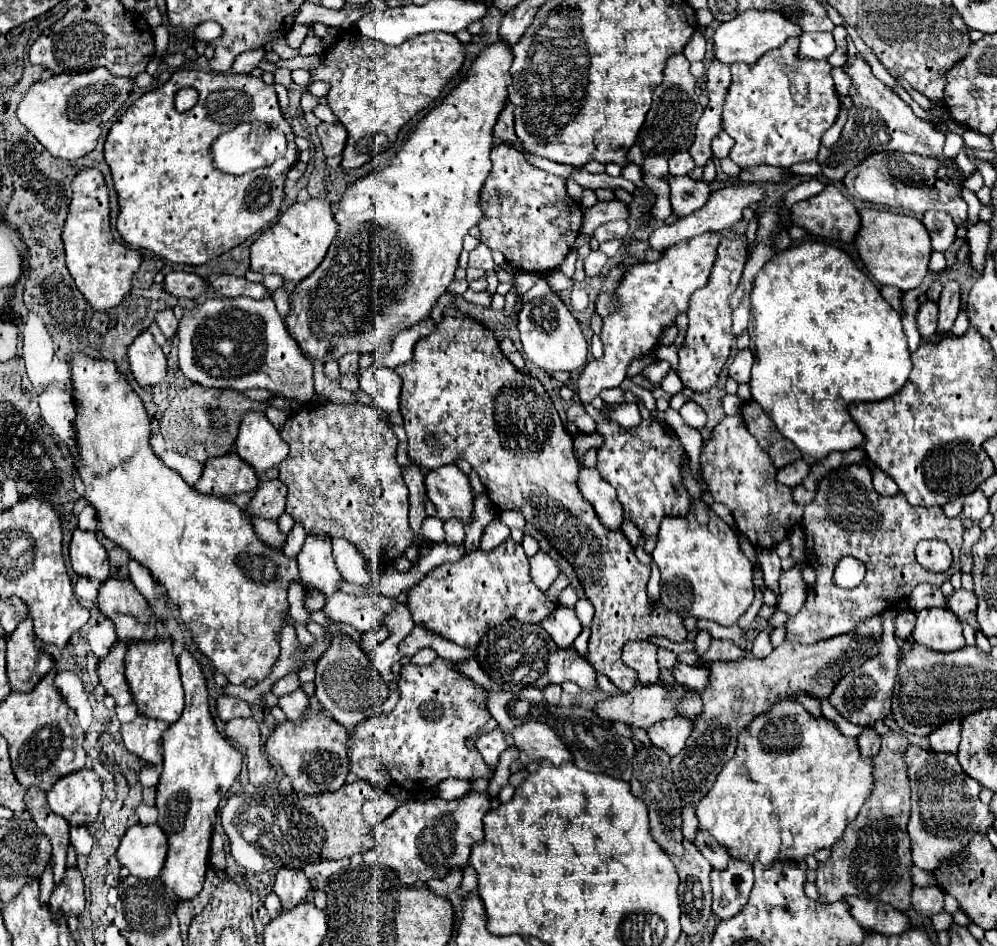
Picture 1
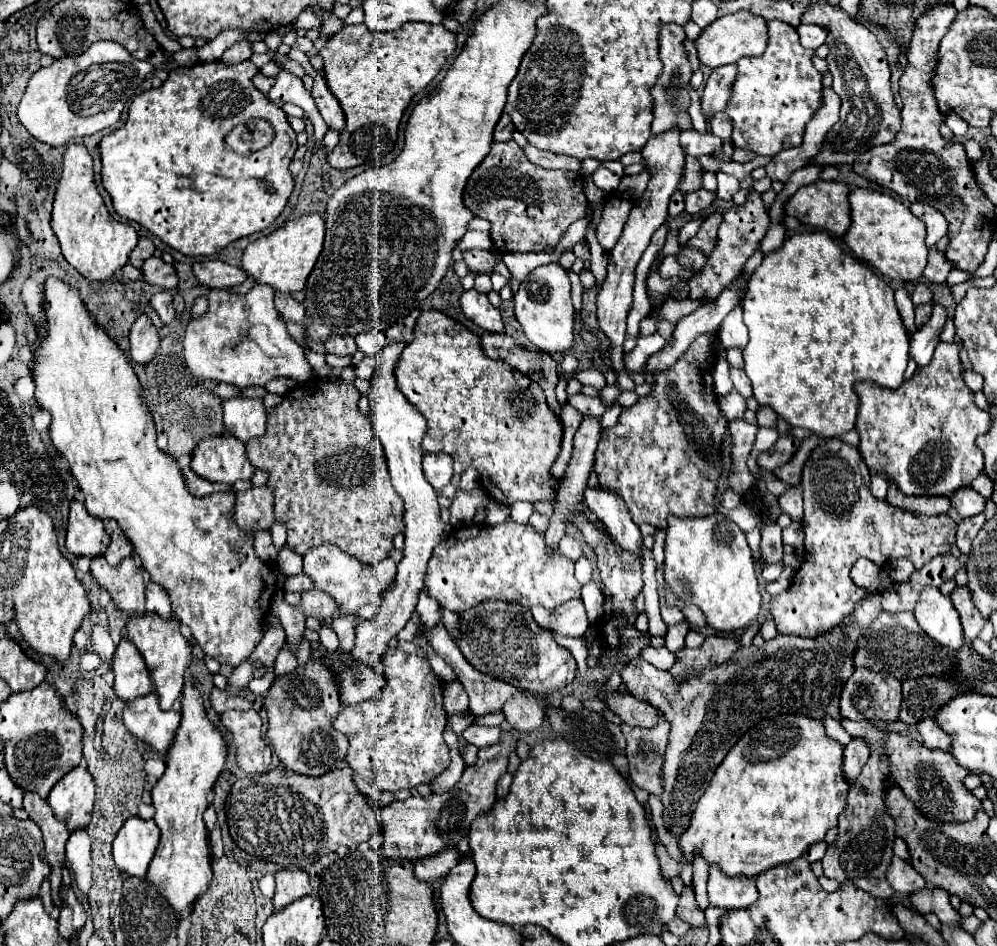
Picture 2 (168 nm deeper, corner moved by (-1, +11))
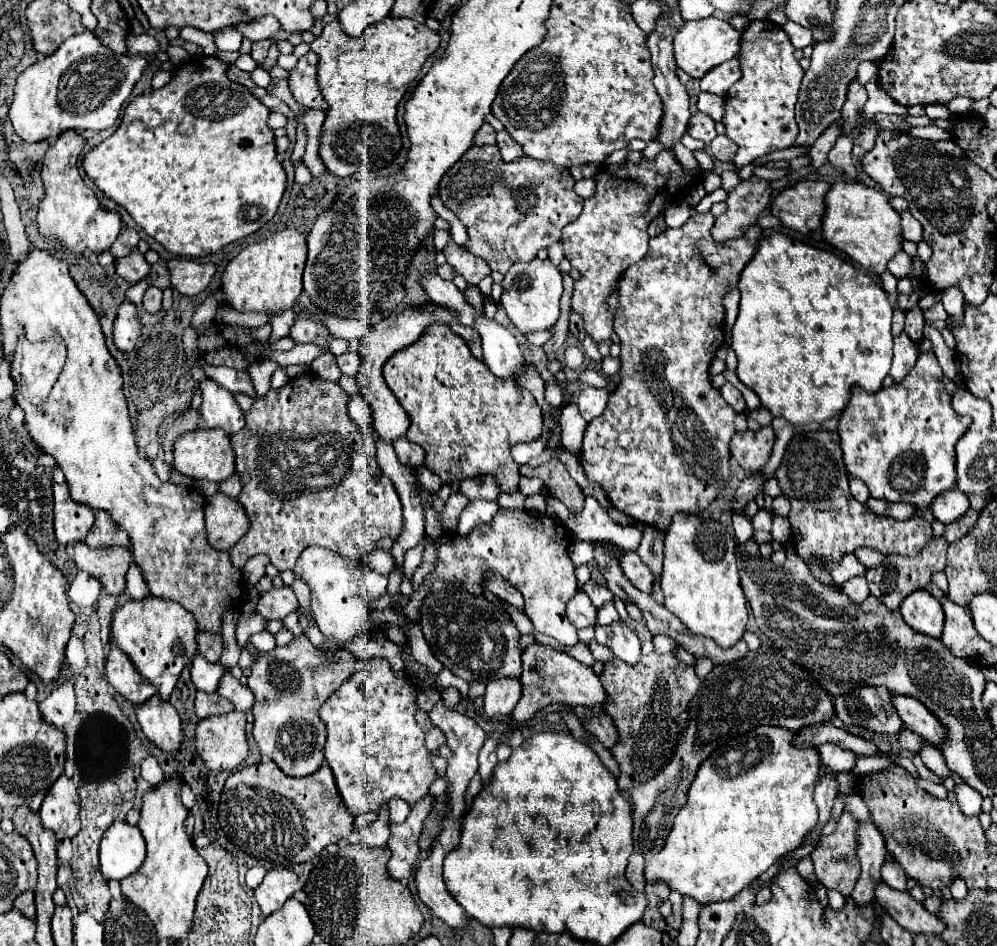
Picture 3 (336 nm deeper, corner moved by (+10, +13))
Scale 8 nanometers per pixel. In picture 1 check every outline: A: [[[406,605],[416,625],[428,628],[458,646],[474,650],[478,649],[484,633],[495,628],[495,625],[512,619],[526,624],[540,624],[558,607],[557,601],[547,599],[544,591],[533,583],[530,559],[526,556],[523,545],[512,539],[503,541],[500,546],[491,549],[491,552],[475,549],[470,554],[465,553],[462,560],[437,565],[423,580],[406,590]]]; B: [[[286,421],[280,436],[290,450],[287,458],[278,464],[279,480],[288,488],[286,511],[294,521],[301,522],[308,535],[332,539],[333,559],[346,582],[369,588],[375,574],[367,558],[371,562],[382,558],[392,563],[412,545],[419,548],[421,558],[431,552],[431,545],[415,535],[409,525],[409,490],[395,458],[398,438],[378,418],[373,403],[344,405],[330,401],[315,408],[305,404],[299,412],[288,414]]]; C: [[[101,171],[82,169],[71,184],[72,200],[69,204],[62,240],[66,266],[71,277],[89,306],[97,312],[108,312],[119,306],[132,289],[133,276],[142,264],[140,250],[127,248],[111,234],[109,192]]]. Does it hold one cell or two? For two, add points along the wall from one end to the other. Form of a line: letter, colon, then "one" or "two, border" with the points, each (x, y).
A: one
B: two, border (332, 539), (335, 536), (343, 537), (350, 541), (366, 558)
C: one

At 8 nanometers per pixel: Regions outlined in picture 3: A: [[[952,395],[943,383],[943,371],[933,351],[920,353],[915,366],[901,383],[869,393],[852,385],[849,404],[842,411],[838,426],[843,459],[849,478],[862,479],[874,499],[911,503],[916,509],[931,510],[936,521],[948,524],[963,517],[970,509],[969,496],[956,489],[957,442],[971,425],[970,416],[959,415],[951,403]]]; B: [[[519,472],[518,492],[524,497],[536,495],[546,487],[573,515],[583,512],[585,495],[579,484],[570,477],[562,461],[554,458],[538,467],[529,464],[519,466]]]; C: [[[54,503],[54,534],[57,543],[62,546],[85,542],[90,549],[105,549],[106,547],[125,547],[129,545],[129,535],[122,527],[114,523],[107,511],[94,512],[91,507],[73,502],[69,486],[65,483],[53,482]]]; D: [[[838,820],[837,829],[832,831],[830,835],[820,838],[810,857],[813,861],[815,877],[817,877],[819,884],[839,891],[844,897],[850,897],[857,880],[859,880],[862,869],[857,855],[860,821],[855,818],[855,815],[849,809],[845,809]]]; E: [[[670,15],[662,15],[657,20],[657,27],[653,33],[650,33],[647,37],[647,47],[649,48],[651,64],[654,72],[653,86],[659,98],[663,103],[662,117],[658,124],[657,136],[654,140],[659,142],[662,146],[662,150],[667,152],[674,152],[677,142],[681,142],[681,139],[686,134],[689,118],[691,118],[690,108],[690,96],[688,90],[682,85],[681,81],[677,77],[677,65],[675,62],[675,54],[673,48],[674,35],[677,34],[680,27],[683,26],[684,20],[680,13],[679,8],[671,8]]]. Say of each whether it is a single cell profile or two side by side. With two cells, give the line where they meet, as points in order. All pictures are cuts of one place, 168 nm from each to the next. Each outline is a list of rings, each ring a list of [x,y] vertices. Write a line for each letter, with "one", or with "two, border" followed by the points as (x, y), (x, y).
A: two, border (955, 488), (943, 490), (930, 503), (929, 508)
B: two, border (520, 476), (535, 476), (545, 486)
C: two, border (95, 512), (92, 527), (84, 541)
D: one
E: one

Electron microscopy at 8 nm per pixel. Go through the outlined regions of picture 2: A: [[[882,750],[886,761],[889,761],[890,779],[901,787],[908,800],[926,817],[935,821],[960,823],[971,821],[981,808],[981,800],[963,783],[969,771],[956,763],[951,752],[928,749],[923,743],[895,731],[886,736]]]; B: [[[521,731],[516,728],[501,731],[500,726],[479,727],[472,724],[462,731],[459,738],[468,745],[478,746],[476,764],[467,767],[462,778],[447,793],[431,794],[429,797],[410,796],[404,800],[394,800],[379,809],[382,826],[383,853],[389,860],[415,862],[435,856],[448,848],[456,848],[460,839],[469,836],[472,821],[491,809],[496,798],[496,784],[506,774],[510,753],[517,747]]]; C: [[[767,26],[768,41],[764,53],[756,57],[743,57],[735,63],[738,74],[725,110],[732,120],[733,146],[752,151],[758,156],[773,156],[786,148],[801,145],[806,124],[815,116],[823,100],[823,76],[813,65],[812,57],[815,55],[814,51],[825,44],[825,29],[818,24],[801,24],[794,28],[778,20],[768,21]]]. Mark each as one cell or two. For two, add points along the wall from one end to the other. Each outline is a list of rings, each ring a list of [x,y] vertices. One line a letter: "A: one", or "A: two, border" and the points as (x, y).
A: one
B: two, border (501, 731), (496, 742), (479, 747)
C: two, border (795, 28), (799, 42), (804, 47), (814, 50)

